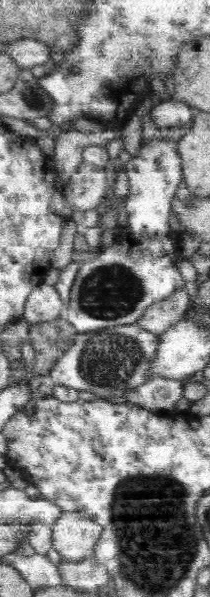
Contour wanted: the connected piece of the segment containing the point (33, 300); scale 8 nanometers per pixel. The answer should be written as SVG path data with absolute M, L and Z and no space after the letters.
M42 283L29 294L24 305L24 320L28 323L44 321L63 316L64 308L56 288Z

